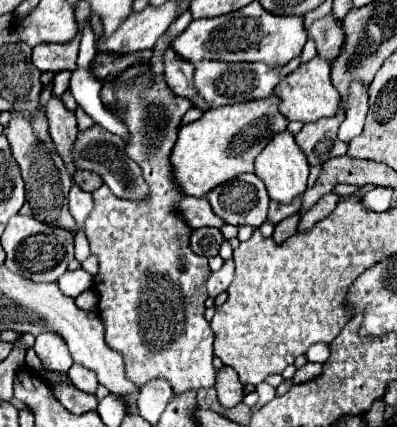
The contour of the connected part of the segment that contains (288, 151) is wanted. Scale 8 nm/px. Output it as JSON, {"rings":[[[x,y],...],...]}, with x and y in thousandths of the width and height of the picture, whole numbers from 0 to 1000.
{"rings":[[[728,307],[693,316],[673,335],[673,344],[642,368],[642,410],[668,429],[678,461],[698,475],[733,475],[743,461],[768,452],[778,382],[768,377],[768,363],[758,363],[758,354],[743,335],[743,321]]]}

